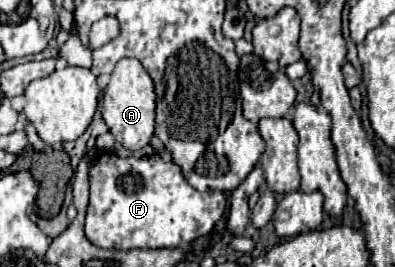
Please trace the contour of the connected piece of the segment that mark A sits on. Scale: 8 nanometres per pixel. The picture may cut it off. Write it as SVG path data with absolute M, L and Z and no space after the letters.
M125 57L115 65L109 85L103 93L101 115L115 141L121 143L125 149L143 149L151 141L155 129L155 87L137 59Z

